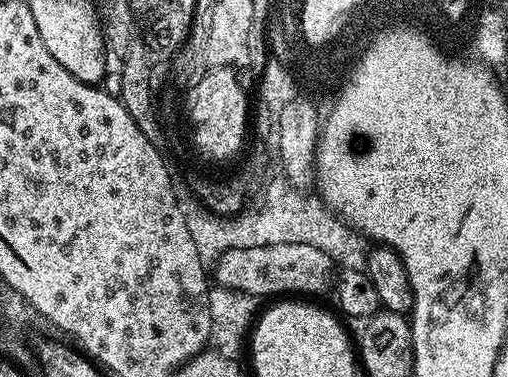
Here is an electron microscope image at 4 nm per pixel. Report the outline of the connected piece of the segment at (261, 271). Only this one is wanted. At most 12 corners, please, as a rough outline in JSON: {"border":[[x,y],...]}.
{"border":[[301,242],[227,249],[223,288],[258,298],[321,292],[330,253]]}

